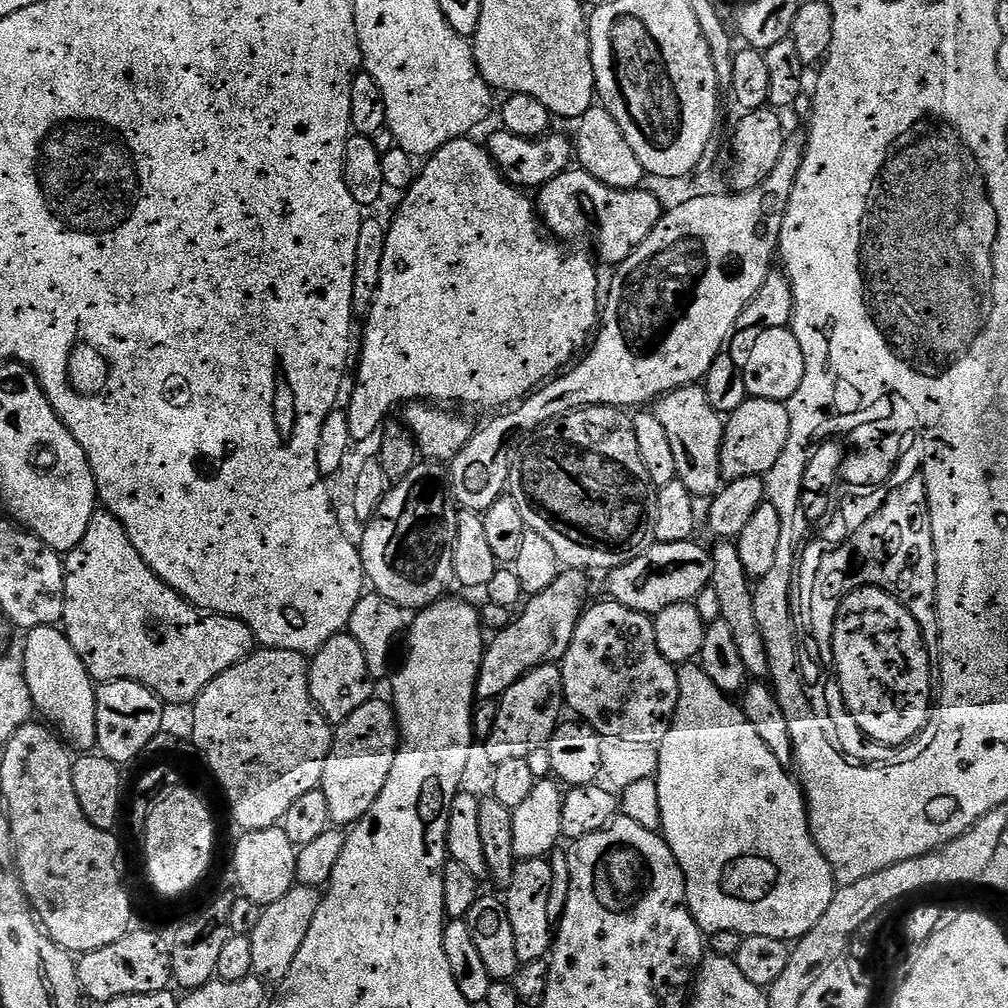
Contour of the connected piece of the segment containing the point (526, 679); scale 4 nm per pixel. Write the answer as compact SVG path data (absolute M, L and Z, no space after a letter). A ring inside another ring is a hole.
M544 664L528 672L510 690L506 690L496 705L494 730L482 747L493 766L511 762L513 758L527 760L534 750L548 747L548 739L554 734L556 725L561 723L560 708L565 707L562 674L556 664Z

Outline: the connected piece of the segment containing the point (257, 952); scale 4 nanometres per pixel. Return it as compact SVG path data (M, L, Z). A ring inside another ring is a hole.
M294 886L282 894L278 902L261 911L250 942L254 957L252 970L261 980L276 986L286 978L294 966L294 958L298 958L298 950L302 950L302 942L306 942L306 930L310 930L310 922L314 922L314 914L318 914L320 898L321 893L317 889Z

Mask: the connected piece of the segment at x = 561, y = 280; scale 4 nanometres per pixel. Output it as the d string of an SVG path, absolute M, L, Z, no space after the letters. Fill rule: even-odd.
M462 138L442 146L427 157L423 164L424 169L419 169L412 187L406 192L408 200L401 202L400 209L392 216L392 224L390 220L387 225L388 233L386 246L382 250L382 270L378 286L372 295L372 305L366 313L368 321L364 324L364 337L361 340L359 337L358 340L360 365L356 368L356 385L353 386L352 397L346 405L353 440L367 438L374 431L380 430L389 419L387 416L391 414L395 404L420 401L435 402L440 406L452 406L450 404L456 403L469 404L472 408L507 409L523 400L525 396L532 395L537 388L553 379L561 369L571 365L572 355L589 343L590 337L598 328L595 266L584 256L567 256L555 239L545 235L533 197L527 191L518 189L508 182L492 161L492 155L483 143L475 144L472 138Z

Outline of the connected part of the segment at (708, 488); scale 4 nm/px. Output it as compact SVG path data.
M689 386L668 392L655 401L654 411L658 422L662 422L662 427L666 430L666 438L670 438L670 447L674 450L676 479L684 483L693 497L715 496L722 487L720 451L726 420L721 413L714 410L714 406L710 406L707 391L700 386Z

